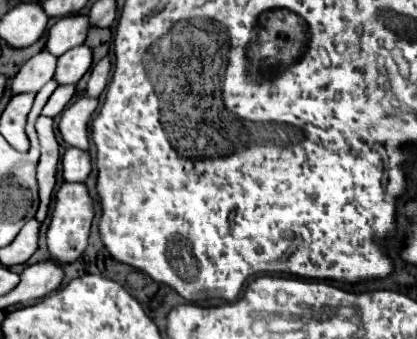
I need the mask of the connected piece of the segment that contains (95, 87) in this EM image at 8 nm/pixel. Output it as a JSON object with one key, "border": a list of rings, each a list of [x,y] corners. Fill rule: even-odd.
{"border":[[[104,57],[94,65],[94,69],[90,73],[90,79],[88,79],[88,85],[86,85],[86,95],[98,97],[106,89],[108,75],[110,75],[110,59]]]}

